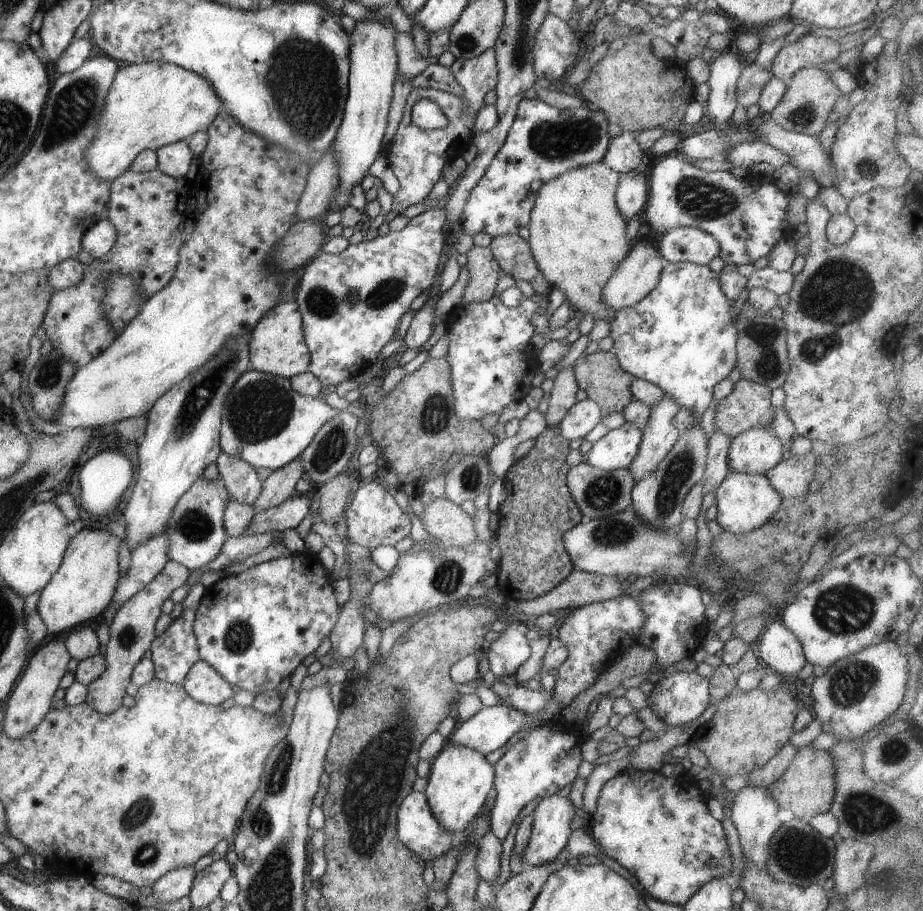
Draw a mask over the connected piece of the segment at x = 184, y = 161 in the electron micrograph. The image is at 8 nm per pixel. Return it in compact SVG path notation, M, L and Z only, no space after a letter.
M187 138L164 144L154 153L157 155L156 169L159 172L176 179L185 177L193 156Z

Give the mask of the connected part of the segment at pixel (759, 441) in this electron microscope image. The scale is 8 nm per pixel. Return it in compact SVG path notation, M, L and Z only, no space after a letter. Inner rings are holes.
M755 426L730 438L727 466L733 472L765 474L781 460L784 449L771 427Z

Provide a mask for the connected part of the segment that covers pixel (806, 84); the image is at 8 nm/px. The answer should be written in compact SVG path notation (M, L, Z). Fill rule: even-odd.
M816 67L801 68L790 77L785 92L767 116L785 131L817 137L832 112L833 104L841 96L839 88L829 80L829 73Z

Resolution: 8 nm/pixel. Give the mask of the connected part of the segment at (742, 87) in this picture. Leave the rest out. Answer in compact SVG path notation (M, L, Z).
M756 62L742 67L735 83L736 106L746 108L755 104L761 89L771 77L771 70L763 69Z

